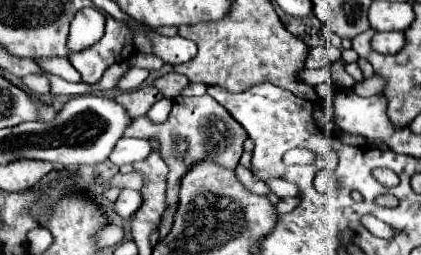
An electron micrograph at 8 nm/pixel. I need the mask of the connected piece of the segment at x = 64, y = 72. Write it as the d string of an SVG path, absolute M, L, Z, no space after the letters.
M44 59L44 61L38 61L38 65L42 69L46 69L48 73L58 75L58 77L62 77L66 81L80 81L82 79L82 75L66 59Z

